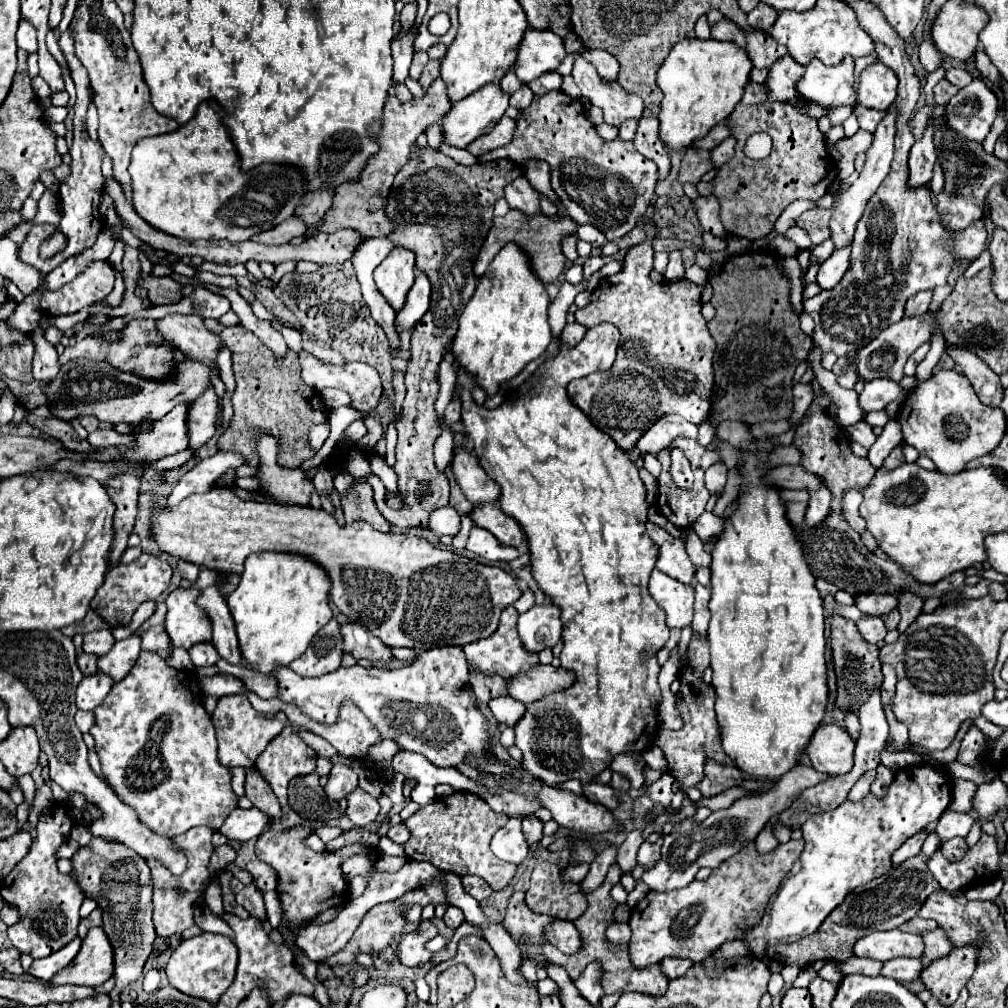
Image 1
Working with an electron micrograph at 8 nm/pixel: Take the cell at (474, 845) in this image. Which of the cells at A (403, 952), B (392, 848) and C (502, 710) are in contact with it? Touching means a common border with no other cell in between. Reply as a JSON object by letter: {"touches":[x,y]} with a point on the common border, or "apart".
{"A":"apart","B":{"touches":[405,852]},"C":"apart"}

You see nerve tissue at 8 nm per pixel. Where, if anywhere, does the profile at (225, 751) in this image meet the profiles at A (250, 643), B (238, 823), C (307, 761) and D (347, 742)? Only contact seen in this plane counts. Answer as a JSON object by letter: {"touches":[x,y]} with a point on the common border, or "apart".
{"A":"apart","B":"apart","C":{"touches":[265,747]},"D":{"touches":[254,708]}}

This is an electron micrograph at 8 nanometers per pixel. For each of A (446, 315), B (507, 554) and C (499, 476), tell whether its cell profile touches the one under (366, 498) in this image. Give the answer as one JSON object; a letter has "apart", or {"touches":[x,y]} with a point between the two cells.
{"A":{"touches":[382,513]},"B":"apart","C":"apart"}

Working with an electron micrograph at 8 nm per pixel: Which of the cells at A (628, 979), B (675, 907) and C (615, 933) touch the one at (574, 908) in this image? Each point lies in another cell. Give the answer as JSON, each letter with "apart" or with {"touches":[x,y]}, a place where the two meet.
{"A":{"touches":[586,908]},"B":"apart","C":"apart"}

